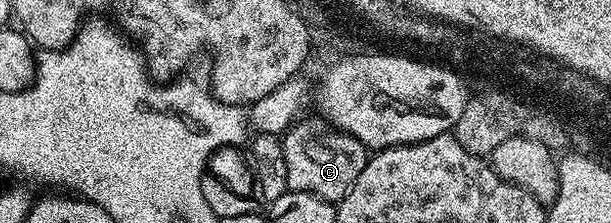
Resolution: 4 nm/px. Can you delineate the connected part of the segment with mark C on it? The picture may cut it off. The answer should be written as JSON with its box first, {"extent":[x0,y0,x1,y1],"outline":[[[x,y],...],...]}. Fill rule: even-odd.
{"extent":[281,117,368,204],"outline":[[[318,117],[295,122],[281,136],[284,161],[288,165],[288,188],[291,191],[312,193],[321,199],[337,204],[352,189],[352,181],[360,177],[368,158],[368,149],[351,135],[324,125]]]}

